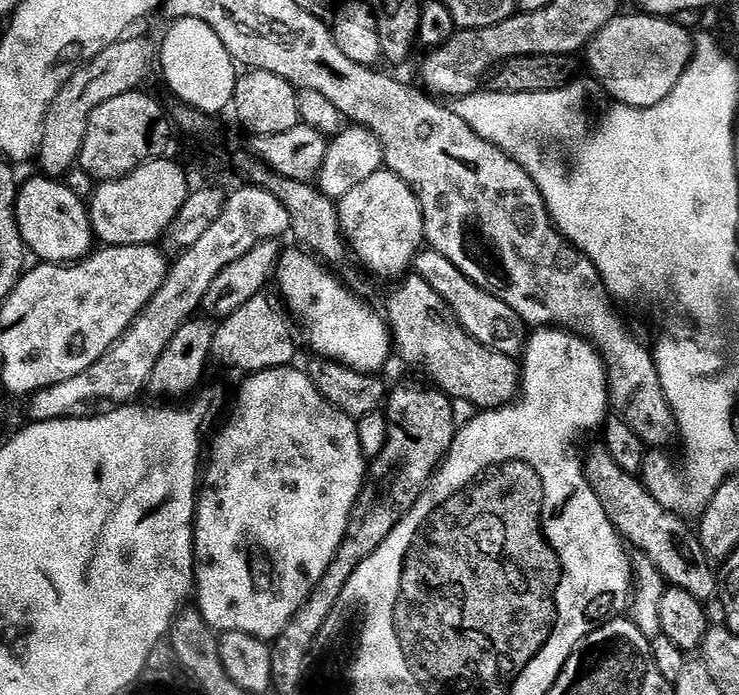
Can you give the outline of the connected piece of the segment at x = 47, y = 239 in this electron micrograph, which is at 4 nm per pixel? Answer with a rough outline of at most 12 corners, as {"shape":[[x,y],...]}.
{"shape":[[59,179],[19,185],[25,249],[49,264],[94,248],[92,218]]}

